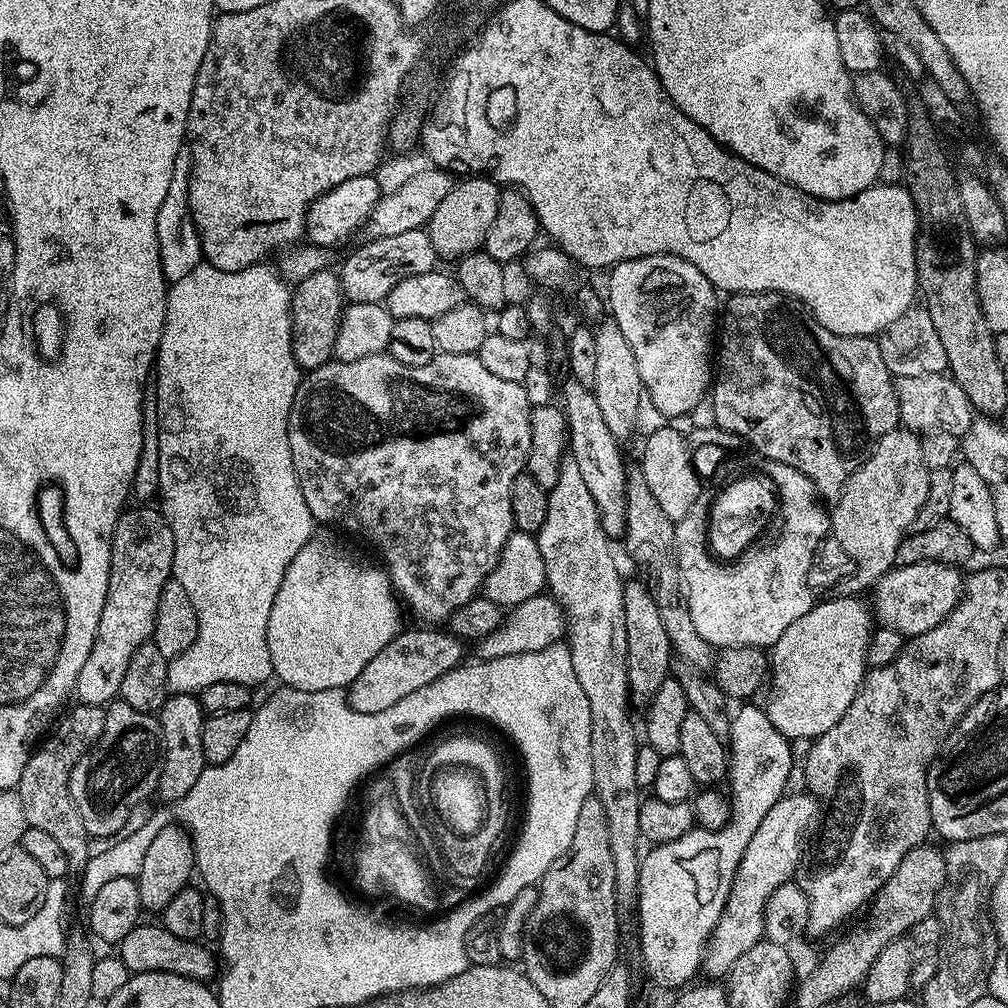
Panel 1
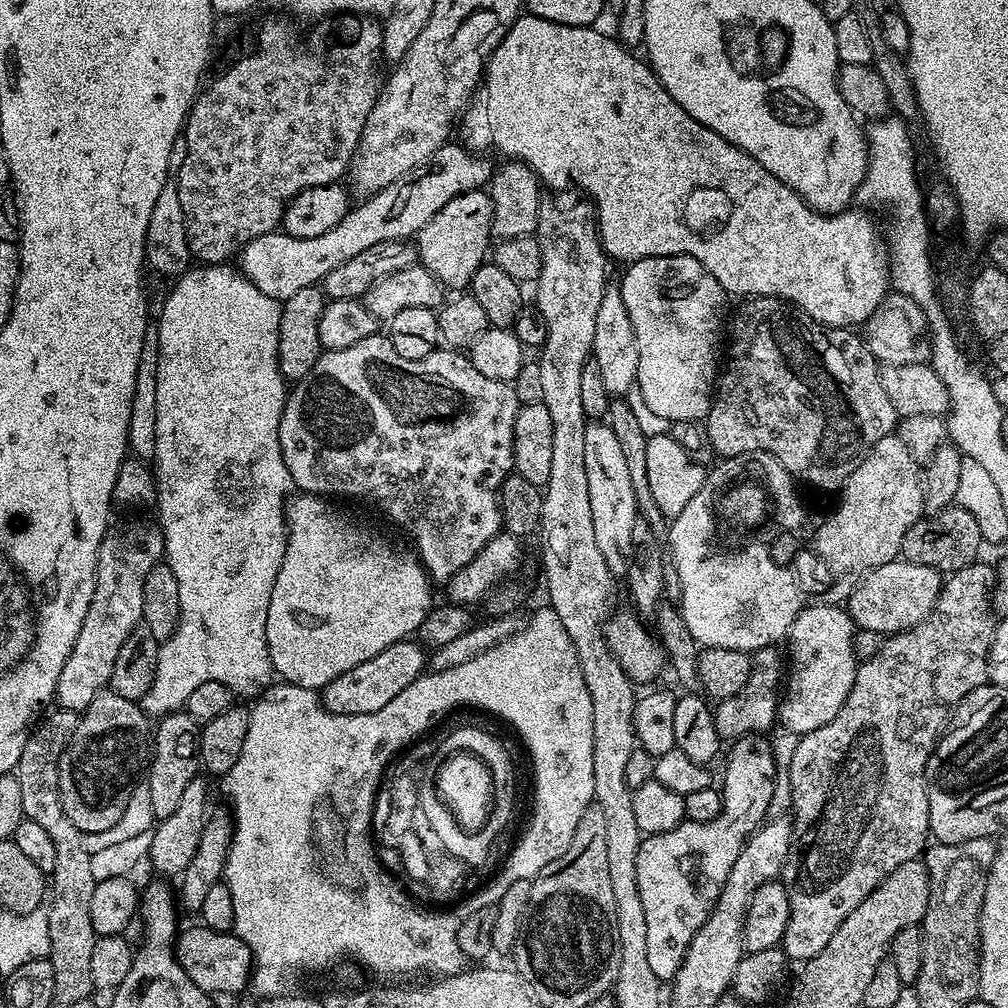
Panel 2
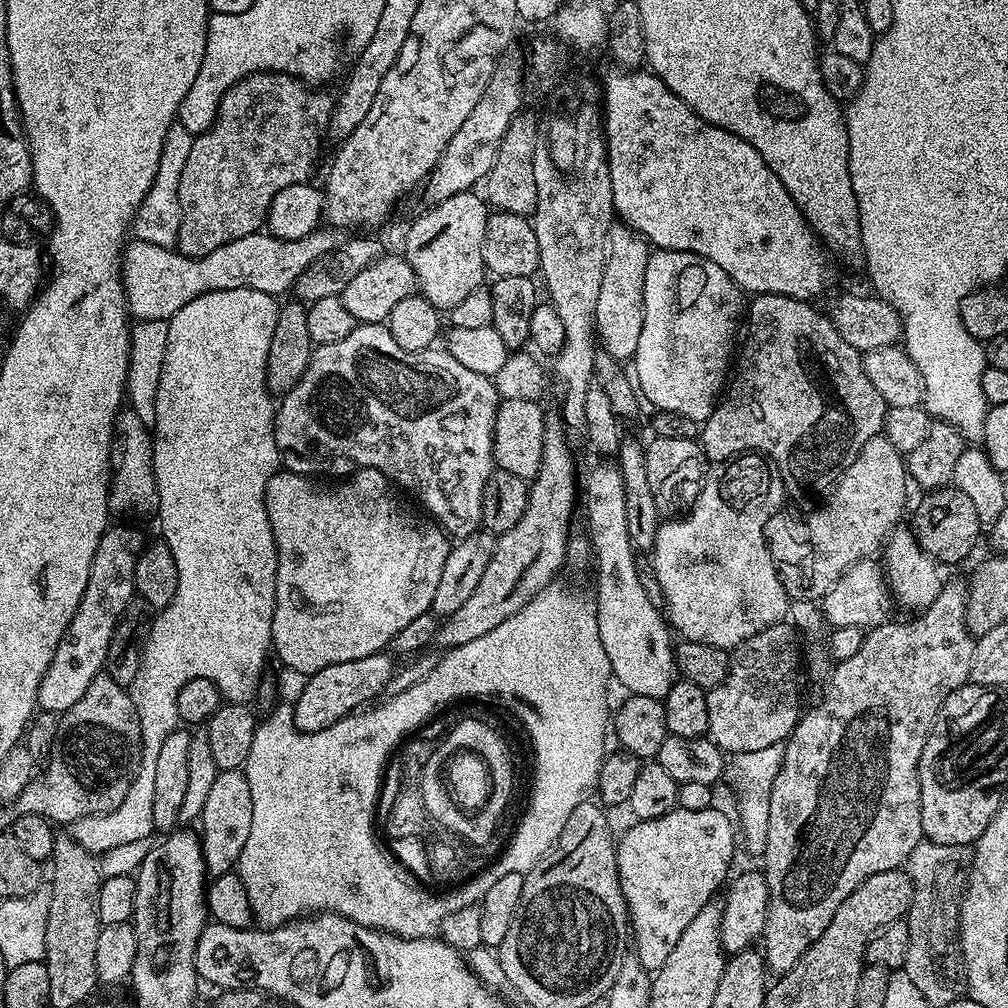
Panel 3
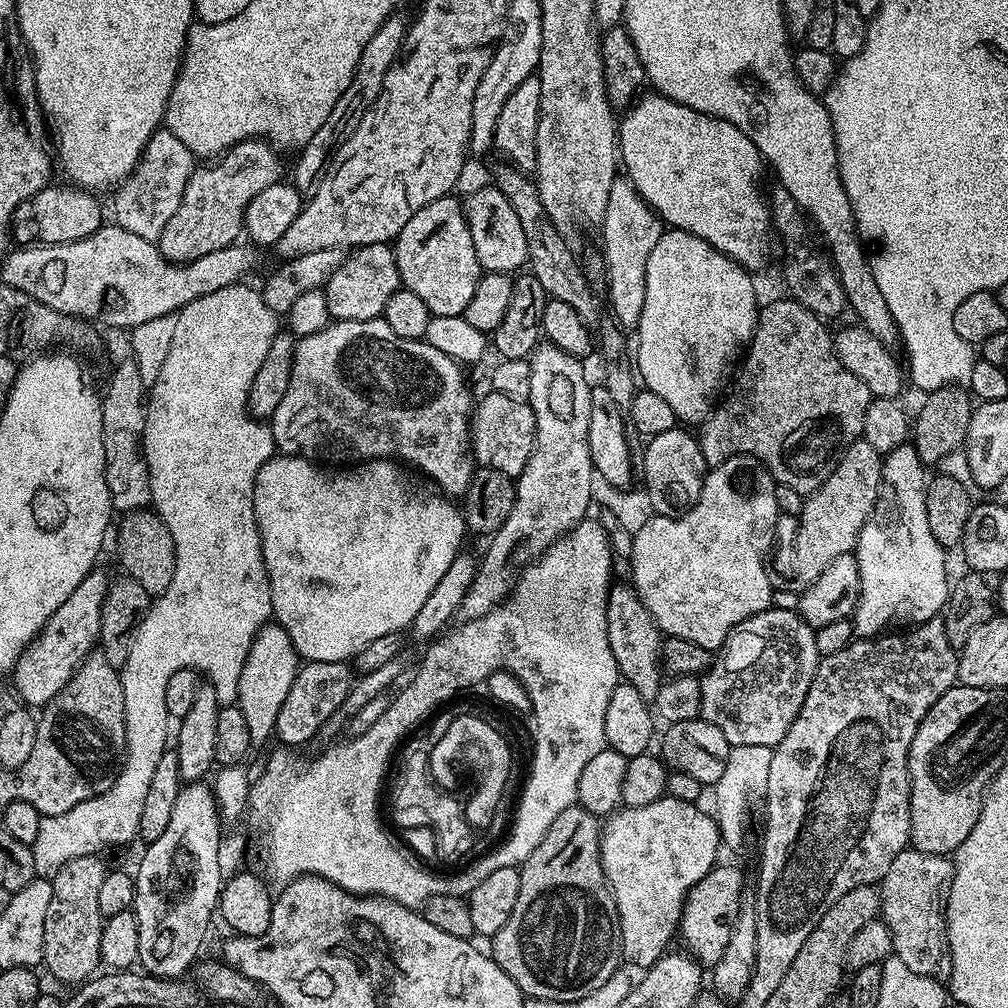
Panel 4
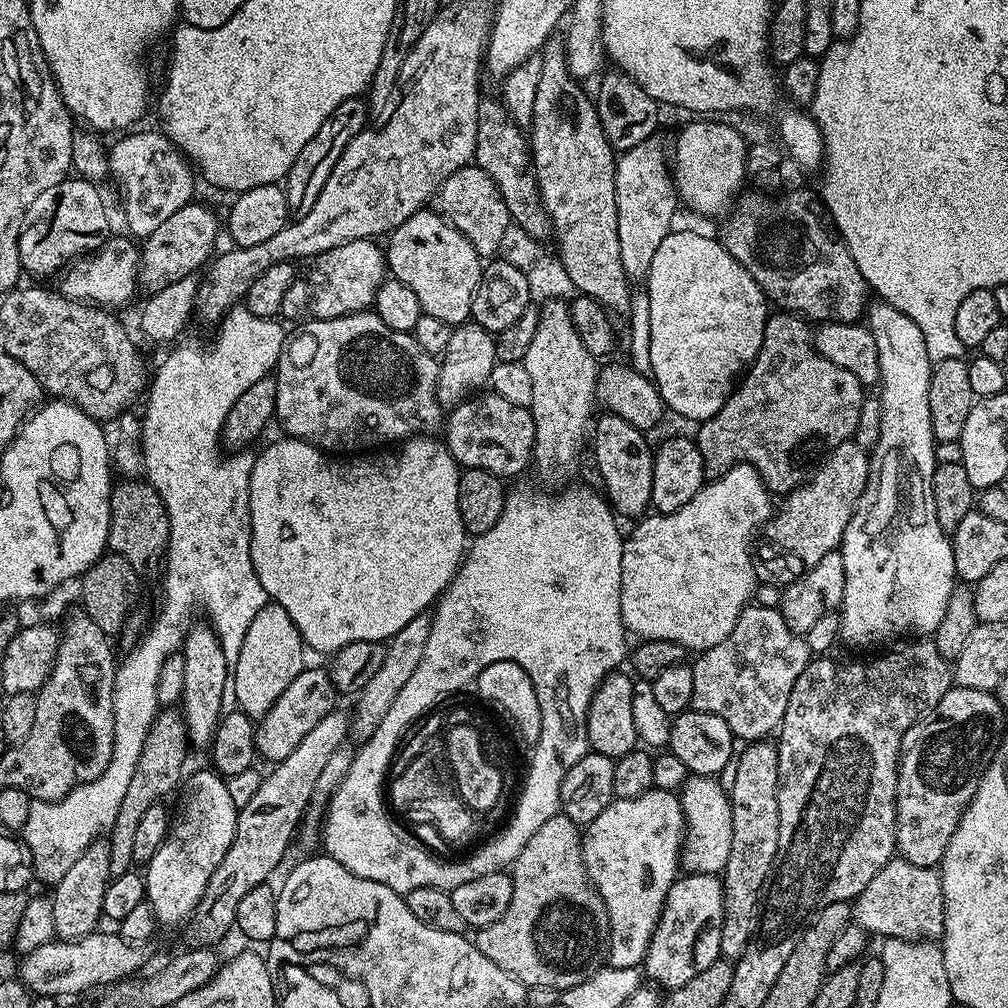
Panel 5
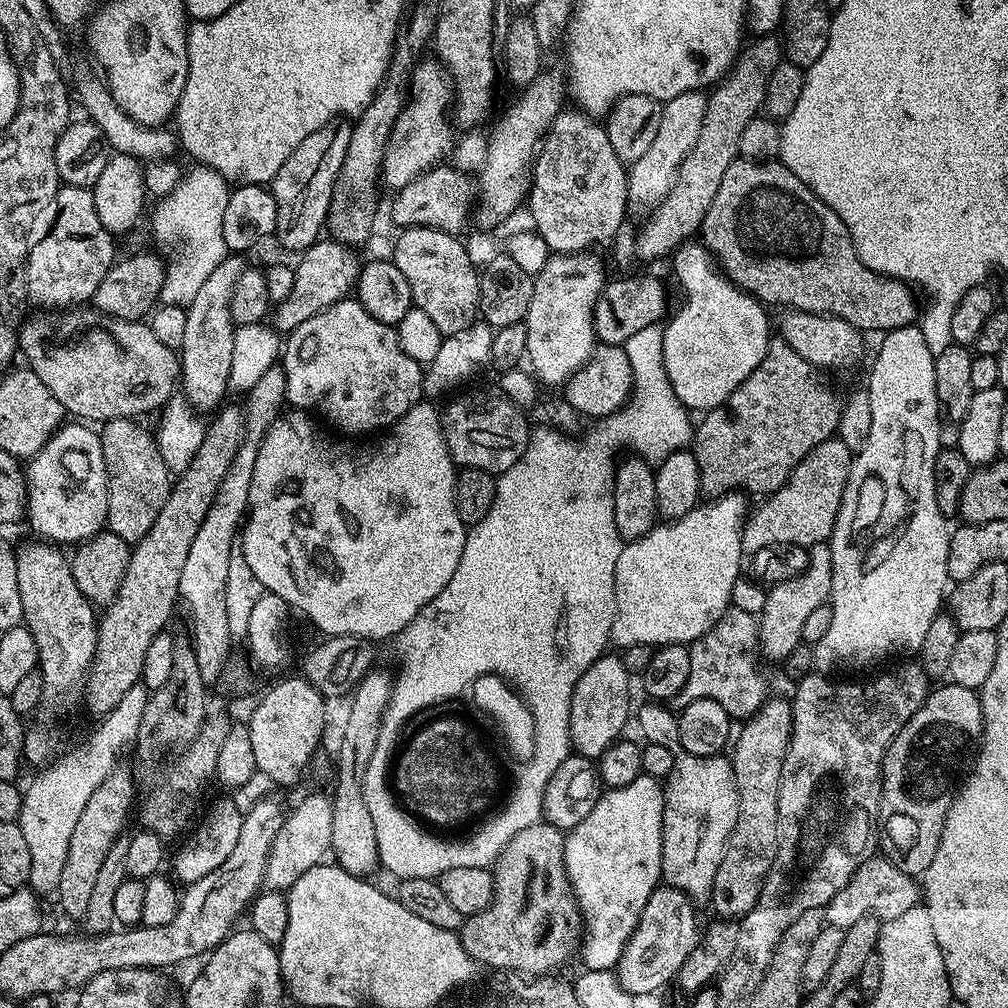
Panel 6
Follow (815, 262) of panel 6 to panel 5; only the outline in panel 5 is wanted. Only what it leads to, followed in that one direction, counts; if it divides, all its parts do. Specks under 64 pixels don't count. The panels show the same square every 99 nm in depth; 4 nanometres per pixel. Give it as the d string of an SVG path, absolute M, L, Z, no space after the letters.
M759 190L745 191L723 217L724 229L718 232L719 239L777 309L803 314L812 322L857 323L870 304L870 289L862 270L858 270L850 250L822 211L821 201L814 196L812 200L808 192L787 192L775 196Z

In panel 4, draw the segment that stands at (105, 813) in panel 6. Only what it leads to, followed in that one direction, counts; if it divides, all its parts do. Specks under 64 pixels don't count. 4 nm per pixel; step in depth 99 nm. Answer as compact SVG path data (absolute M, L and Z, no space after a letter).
M87 856L74 858L62 870L58 870L50 880L50 895L46 900L44 909L44 958L43 967L48 967L48 972L60 984L79 986L89 979L101 967L100 943L102 930L106 917L102 910L98 910L98 893L101 892L102 882L106 882L110 871L109 865L103 864L100 856Z

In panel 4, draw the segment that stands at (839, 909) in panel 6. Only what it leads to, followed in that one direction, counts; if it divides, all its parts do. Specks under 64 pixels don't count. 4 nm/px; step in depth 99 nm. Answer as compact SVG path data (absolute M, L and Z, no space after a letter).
M905 848L886 870L878 891L882 899L882 919L892 935L894 954L916 974L947 981L952 974L952 951L948 937L948 899L954 878L955 863L947 856Z

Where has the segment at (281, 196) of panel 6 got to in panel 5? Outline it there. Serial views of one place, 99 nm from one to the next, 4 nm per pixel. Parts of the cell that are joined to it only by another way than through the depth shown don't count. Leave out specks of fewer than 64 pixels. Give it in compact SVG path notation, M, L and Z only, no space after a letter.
M355 96L342 102L342 106L338 106L334 114L326 118L326 122L322 122L322 130L318 130L318 134L314 134L314 138L310 138L310 142L302 146L294 166L290 166L288 175L282 184L288 199L288 210L293 217L310 214L310 206L318 202L318 194L322 194L322 186L326 186L326 178L330 178L338 158L342 158L346 146L359 132L364 131L369 120L367 99Z

